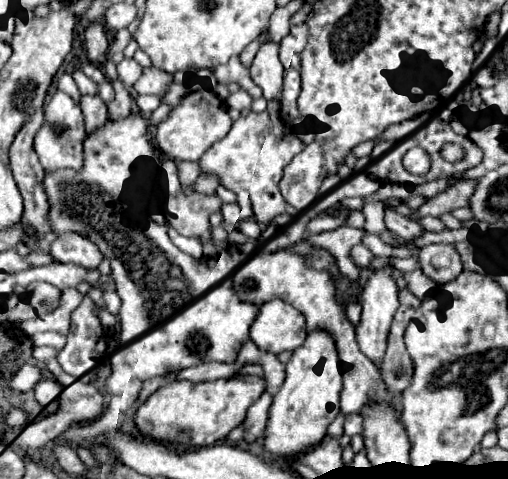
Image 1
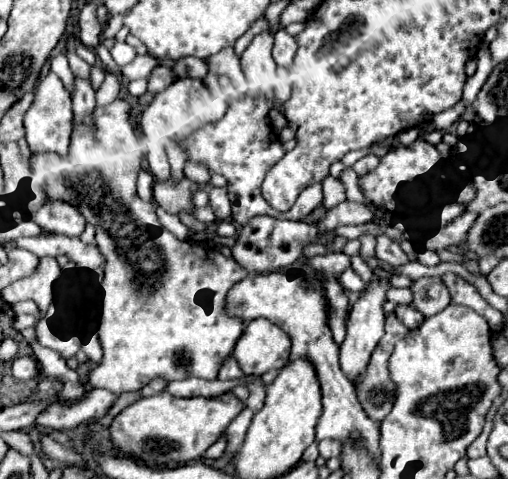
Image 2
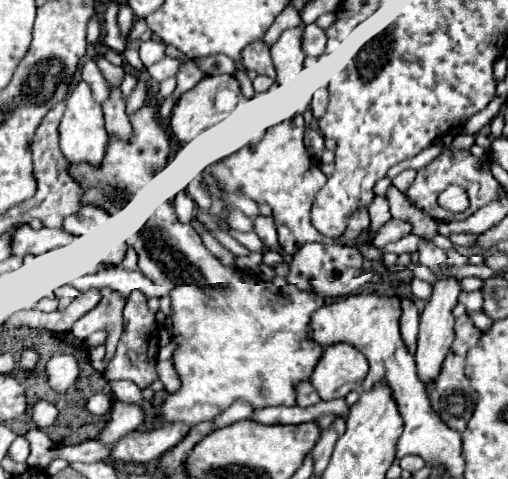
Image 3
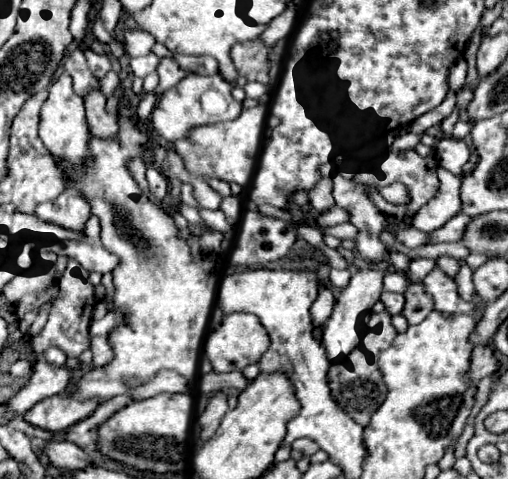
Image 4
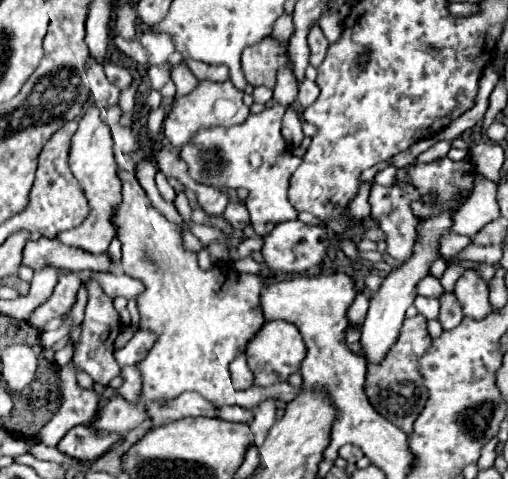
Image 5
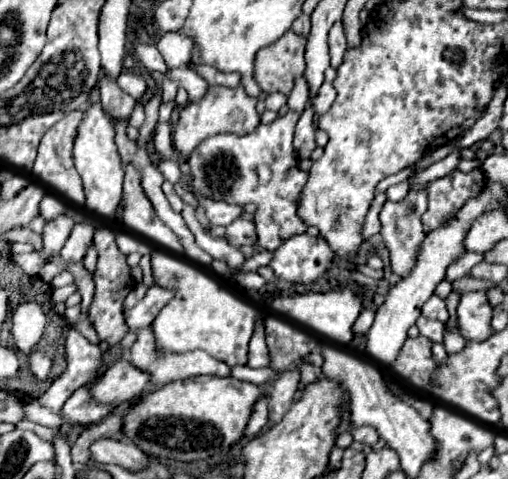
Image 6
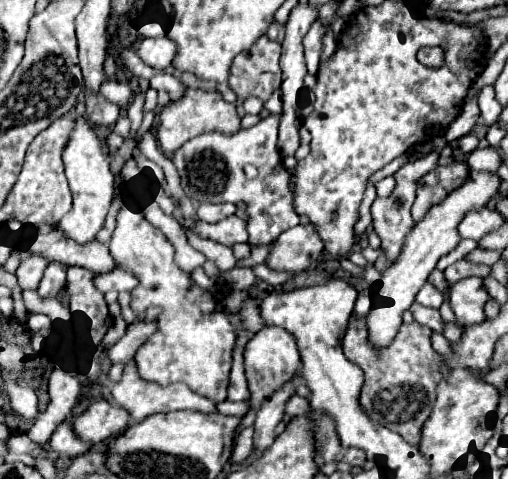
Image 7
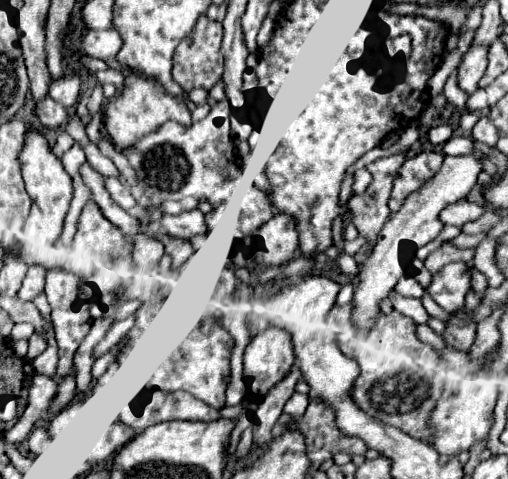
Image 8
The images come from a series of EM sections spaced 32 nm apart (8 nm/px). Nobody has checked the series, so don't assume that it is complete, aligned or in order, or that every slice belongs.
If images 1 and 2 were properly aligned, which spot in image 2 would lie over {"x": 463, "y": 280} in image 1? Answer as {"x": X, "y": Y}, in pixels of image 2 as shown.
{"x": 449, "y": 312}

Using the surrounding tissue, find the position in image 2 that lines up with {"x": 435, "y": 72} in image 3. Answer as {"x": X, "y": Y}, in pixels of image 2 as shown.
{"x": 406, "y": 68}

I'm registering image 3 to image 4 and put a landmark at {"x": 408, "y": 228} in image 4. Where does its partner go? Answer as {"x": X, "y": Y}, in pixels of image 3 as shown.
{"x": 465, "y": 230}

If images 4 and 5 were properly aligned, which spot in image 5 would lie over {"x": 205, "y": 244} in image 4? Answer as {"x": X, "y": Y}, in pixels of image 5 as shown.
{"x": 215, "y": 248}

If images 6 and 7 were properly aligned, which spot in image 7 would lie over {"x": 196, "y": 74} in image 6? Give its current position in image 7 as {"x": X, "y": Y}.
{"x": 177, "y": 79}

